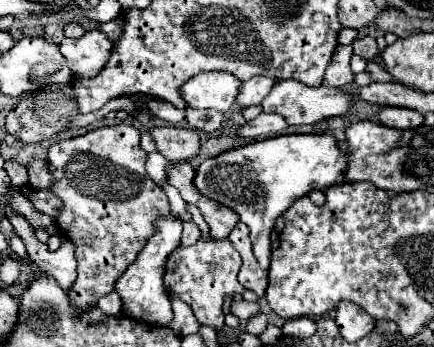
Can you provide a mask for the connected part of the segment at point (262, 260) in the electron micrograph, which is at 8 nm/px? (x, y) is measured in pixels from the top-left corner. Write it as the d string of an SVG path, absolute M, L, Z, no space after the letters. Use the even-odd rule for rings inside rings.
M284 134L250 142L204 160L196 170L194 186L206 198L212 198L240 214L240 220L250 228L254 256L260 268L268 270L270 232L274 228L276 218L284 210L288 210L296 198L312 190L324 190L332 184L344 182L344 162L346 156L336 146L336 140L332 136Z

